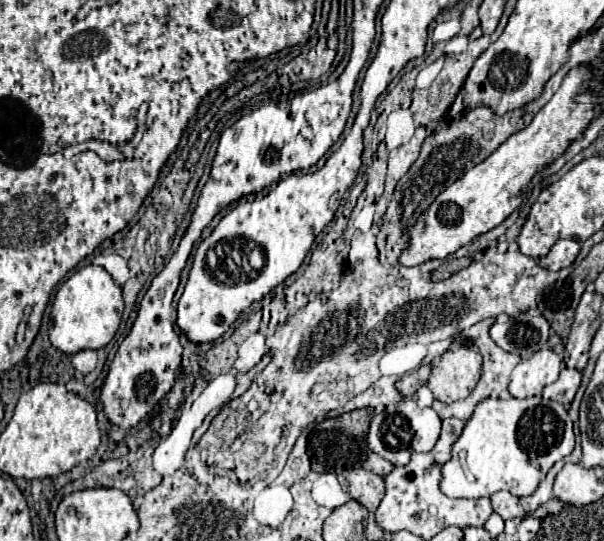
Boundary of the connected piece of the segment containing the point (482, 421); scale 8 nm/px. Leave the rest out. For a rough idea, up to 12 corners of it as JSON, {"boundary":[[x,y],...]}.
{"boundary":[[540,396],[482,400],[452,446],[450,498],[530,496],[574,450]]}

